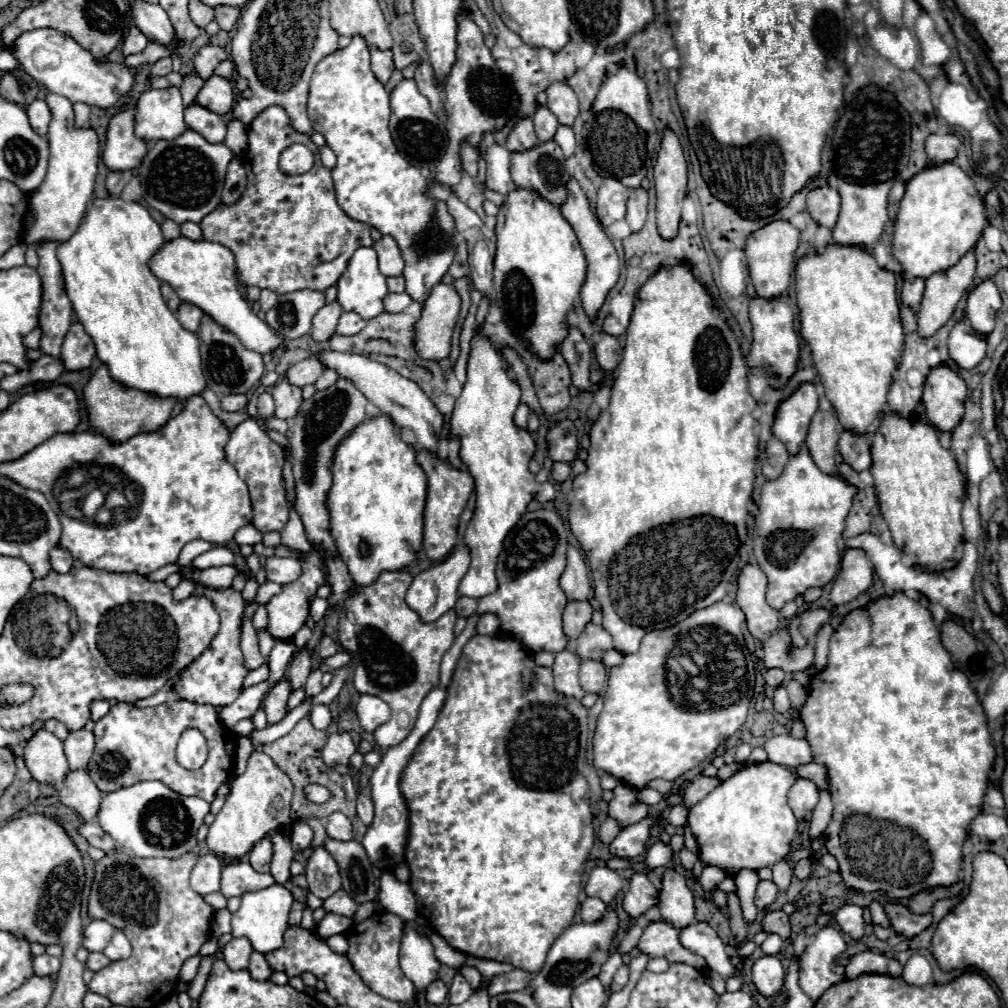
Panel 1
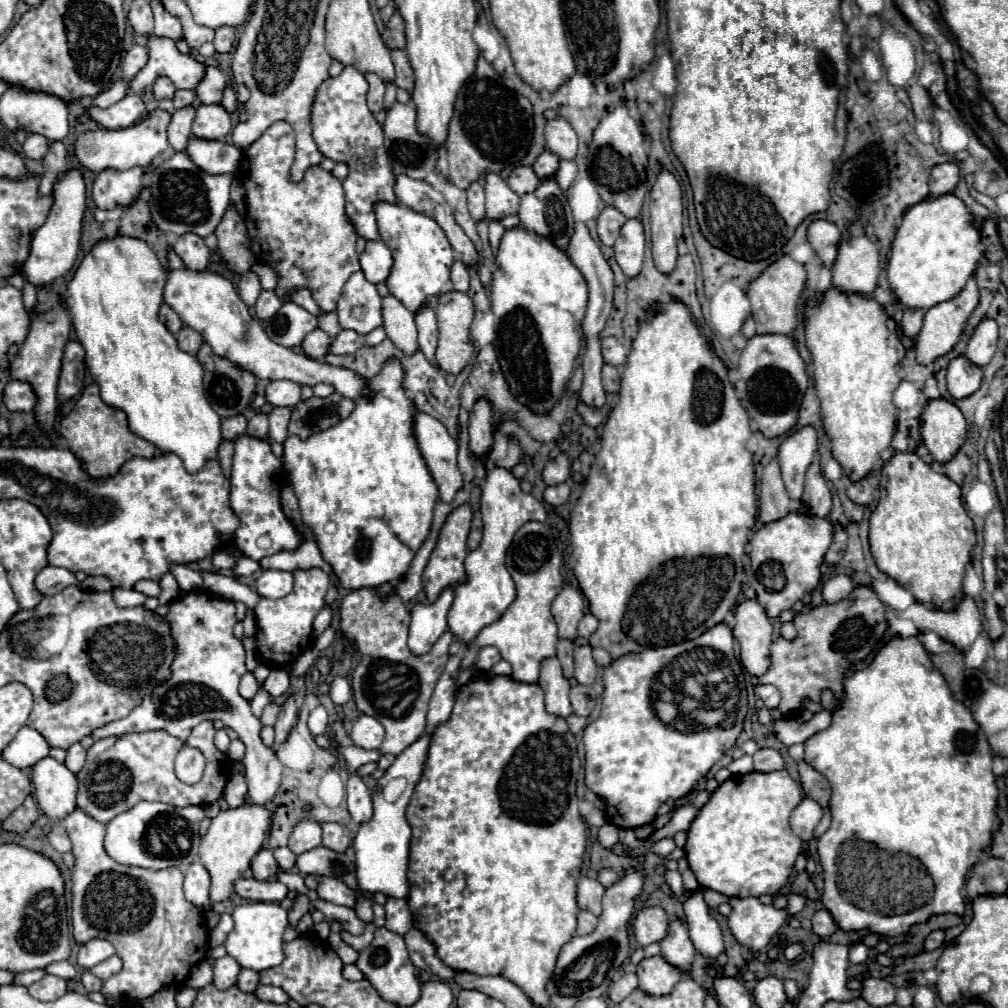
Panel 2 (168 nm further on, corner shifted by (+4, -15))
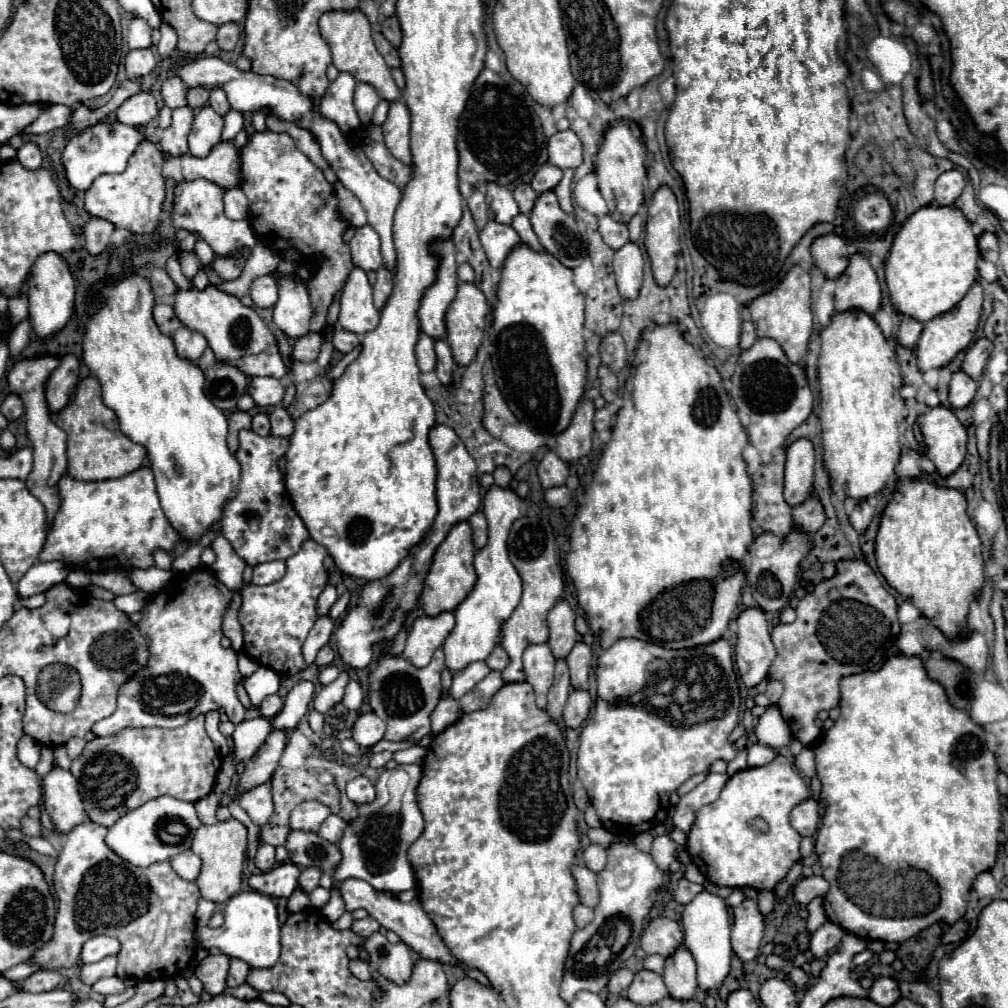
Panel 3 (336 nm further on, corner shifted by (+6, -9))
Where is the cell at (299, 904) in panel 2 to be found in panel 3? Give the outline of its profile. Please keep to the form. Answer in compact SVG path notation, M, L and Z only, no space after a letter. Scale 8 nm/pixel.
M304 868L302 874L300 874L300 880L298 880L298 890L302 890L304 894L310 894L316 886L318 886L318 878L320 878L320 870L314 870L314 868Z

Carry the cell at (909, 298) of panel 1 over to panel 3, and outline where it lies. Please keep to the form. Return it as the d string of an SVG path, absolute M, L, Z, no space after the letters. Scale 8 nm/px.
M902 316L902 322L900 322L900 330L898 330L898 344L902 346L908 346L908 348L914 348L918 338L922 334L922 324L910 316Z

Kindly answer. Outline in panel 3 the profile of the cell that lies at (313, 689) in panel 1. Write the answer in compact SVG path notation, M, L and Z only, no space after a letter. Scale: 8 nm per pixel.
M322 616L322 618L316 620L316 624L310 630L310 634L308 634L306 642L304 642L304 648L302 648L304 660L306 660L308 666L314 664L314 658L316 658L318 650L328 644L332 632L334 632L334 622L330 620L330 616Z

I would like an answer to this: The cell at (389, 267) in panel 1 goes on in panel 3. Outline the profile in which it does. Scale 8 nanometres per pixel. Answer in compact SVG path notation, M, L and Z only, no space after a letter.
M362 226L356 230L356 236L350 240L352 262L362 270L378 270L382 266L380 238L372 226Z

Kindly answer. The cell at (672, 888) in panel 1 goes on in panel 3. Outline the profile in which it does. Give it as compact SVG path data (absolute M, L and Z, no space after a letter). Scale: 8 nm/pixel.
M682 944L664 962L664 982L672 998L686 1000L696 992L696 962L692 952Z

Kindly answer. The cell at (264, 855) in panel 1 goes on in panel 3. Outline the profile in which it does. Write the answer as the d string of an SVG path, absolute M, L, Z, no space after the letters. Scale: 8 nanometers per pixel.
M260 844L260 846L258 846L258 852L256 852L256 858L254 858L254 864L256 864L260 870L272 870L272 868L276 866L274 846L270 846L270 844Z

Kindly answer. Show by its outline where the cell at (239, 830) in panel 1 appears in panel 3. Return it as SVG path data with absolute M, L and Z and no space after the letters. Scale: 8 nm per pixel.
M230 818L226 822L216 822L212 826L200 826L196 830L192 850L202 858L202 874L196 880L202 898L212 902L226 902L228 898L238 894L242 882L246 846L248 846L248 830L236 818Z

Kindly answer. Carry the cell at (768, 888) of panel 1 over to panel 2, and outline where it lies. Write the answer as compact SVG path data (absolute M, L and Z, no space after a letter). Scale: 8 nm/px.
M790 894L786 908L766 906L754 896L730 898L730 904L732 914L728 916L728 926L736 942L750 952L760 952L776 936L778 928L806 906L806 896Z

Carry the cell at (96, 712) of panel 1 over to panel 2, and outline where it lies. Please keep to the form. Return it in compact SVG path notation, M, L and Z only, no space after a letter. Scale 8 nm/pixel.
M196 590L182 594L170 602L170 610L164 616L174 644L176 656L172 660L170 684L160 684L154 688L152 696L146 696L142 704L132 708L132 712L116 722L98 728L92 738L102 740L108 736L122 736L128 732L150 732L166 730L168 734L186 740L190 730L202 720L222 720L230 726L246 746L246 756L242 760L248 780L248 798L254 804L270 804L280 786L282 764L276 754L260 740L260 720L252 714L248 700L238 694L238 682L246 672L244 646L234 638L234 616L236 608L232 600L214 596L206 590Z

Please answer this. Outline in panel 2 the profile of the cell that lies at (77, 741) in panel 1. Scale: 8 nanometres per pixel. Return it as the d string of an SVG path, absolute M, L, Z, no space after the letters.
M72 744L68 748L68 756L66 756L66 762L64 764L68 766L70 772L78 774L80 768L84 766L84 762L86 762L86 750L82 748L82 744Z

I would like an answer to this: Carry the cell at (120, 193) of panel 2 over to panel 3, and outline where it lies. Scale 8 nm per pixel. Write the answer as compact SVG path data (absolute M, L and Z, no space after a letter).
M146 140L128 160L128 168L120 174L102 174L86 190L84 208L92 216L110 220L114 226L126 228L132 234L150 234L158 228L158 218L164 202L164 178L162 178L164 154L158 144Z

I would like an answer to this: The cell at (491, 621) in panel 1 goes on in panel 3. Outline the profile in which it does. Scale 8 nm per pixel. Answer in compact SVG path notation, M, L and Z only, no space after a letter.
M496 646L496 648L492 650L492 654L486 658L486 664L488 664L492 670L502 670L502 668L508 664L508 654L506 654L500 646Z

